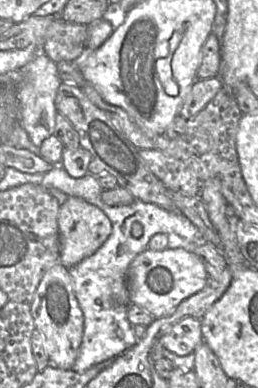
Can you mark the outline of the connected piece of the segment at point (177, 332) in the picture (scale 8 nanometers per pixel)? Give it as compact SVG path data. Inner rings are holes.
M185 317L159 338L161 345L170 352L186 356L203 342L200 319Z

